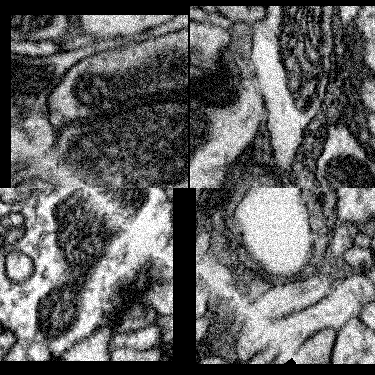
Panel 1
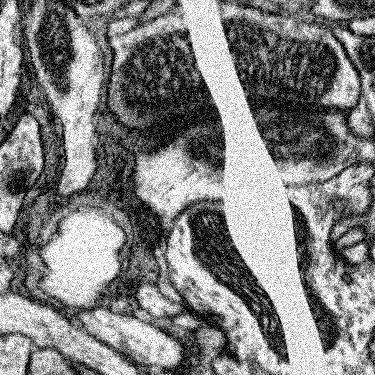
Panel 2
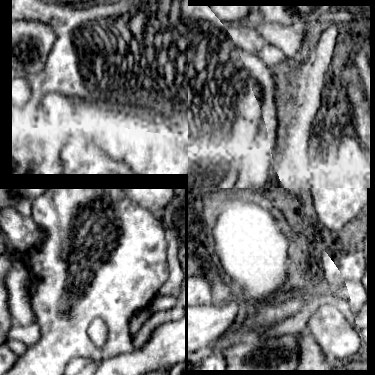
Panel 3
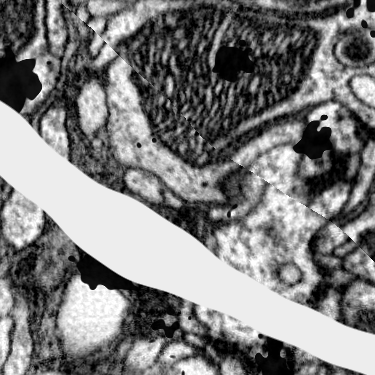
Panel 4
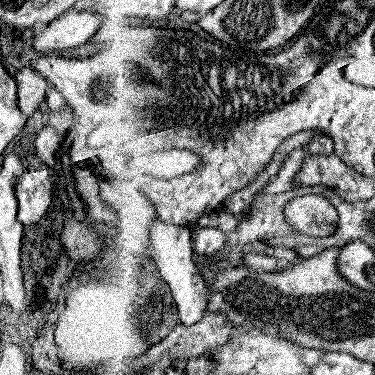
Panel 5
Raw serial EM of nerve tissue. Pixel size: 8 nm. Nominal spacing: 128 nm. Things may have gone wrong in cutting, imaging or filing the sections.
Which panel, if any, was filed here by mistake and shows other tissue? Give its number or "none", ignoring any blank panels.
none

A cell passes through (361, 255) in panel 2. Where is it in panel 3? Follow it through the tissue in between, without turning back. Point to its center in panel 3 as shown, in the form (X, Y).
(21, 234)

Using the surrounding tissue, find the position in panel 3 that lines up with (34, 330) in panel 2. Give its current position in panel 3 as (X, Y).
(298, 304)

